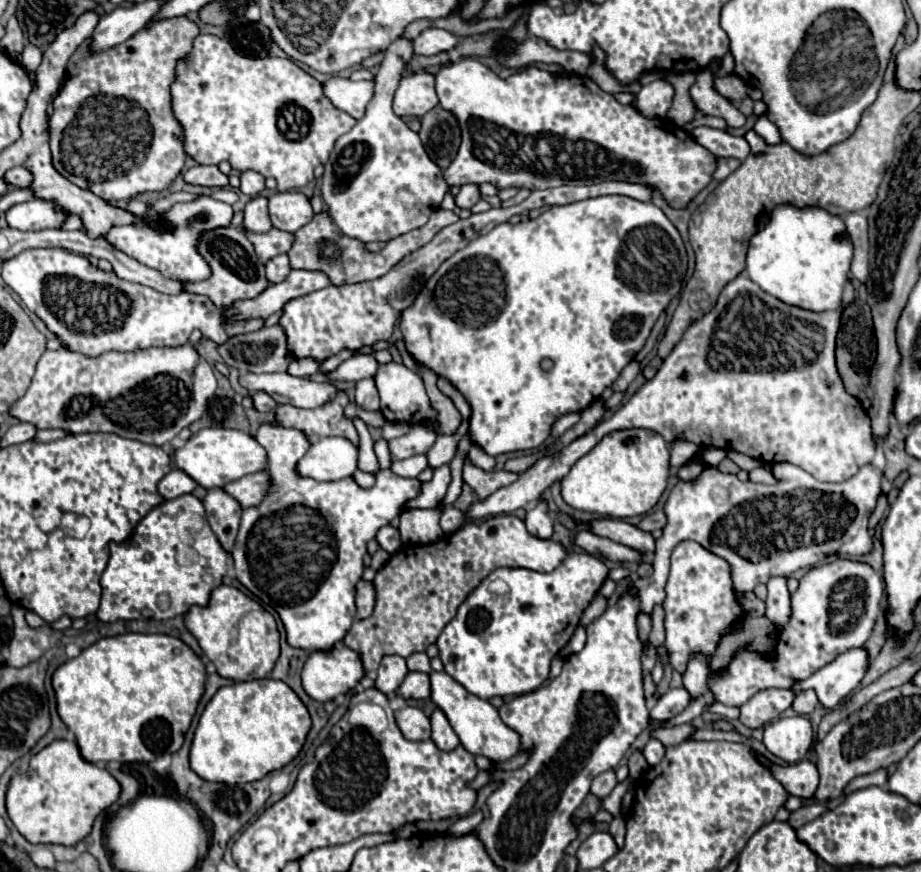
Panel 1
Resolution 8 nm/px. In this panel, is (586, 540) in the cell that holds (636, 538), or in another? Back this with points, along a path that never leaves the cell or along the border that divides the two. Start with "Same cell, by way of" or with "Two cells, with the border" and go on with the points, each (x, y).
Two cells, with the border (592, 530), (596, 535), (607, 537), (612, 539), (612, 541), (616, 541), (616, 543), (621, 543), (626, 545), (626, 547), (635, 549), (643, 556)

